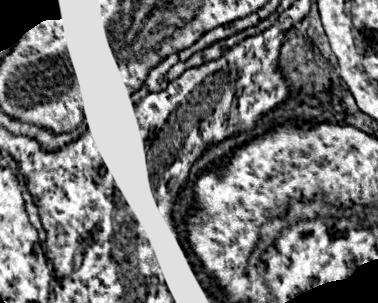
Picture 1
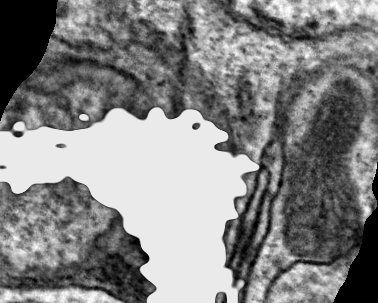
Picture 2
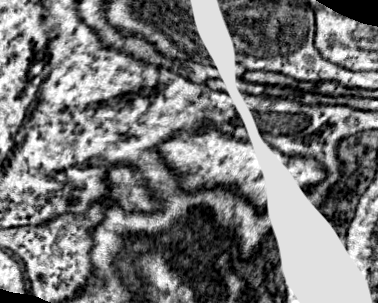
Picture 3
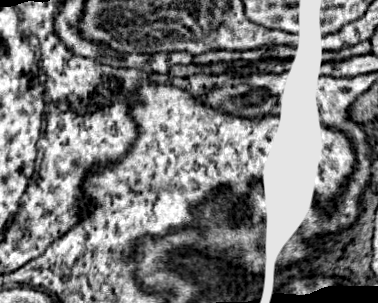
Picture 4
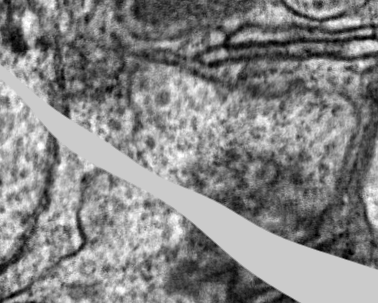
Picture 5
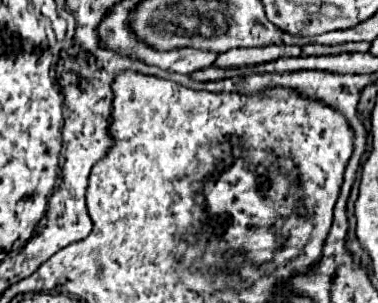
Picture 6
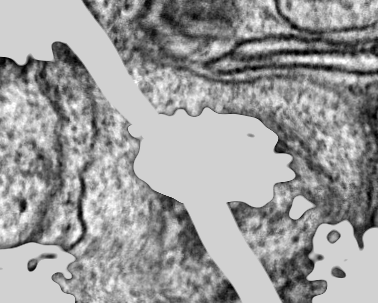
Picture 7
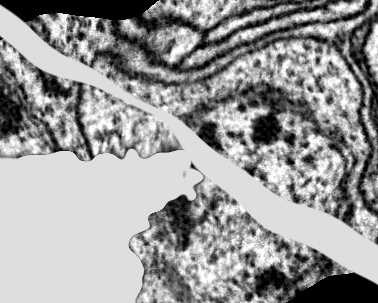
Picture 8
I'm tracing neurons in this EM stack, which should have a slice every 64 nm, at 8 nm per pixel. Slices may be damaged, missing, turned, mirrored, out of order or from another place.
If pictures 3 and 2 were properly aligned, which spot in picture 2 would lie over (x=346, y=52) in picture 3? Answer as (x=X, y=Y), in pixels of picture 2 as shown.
(x=285, y=292)

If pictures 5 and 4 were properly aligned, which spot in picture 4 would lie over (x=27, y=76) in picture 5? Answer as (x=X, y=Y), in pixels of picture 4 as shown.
(x=12, y=77)

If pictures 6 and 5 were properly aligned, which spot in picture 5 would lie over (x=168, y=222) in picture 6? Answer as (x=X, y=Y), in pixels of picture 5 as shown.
(x=161, y=233)

